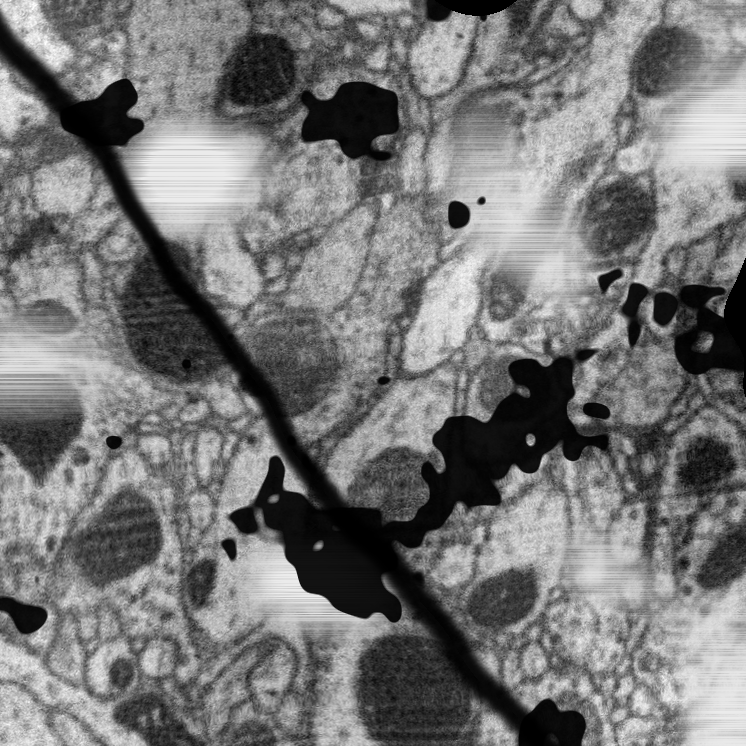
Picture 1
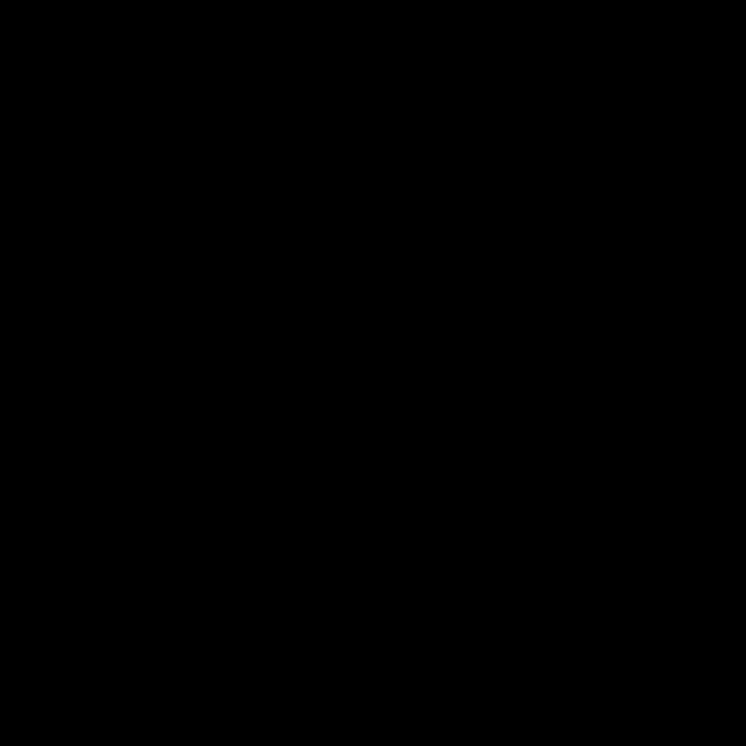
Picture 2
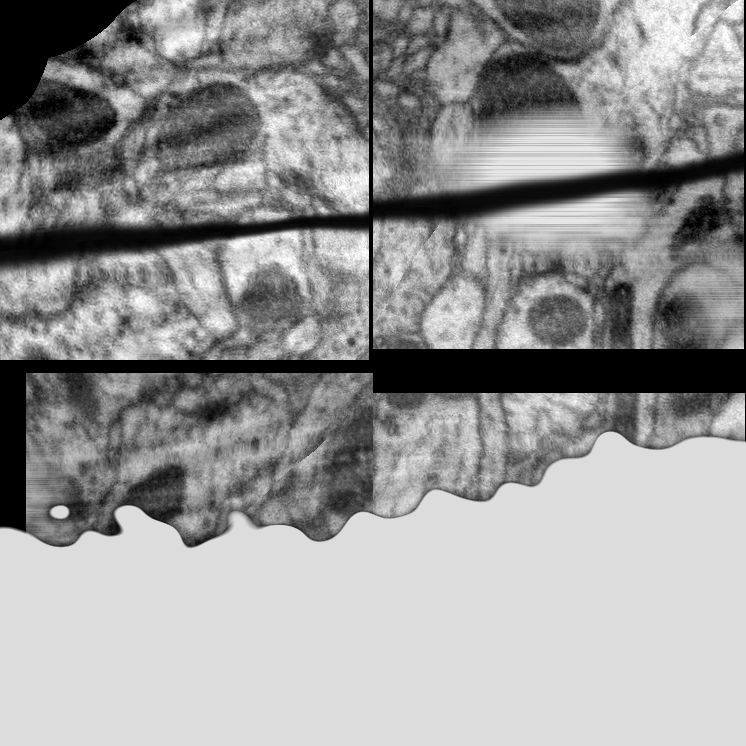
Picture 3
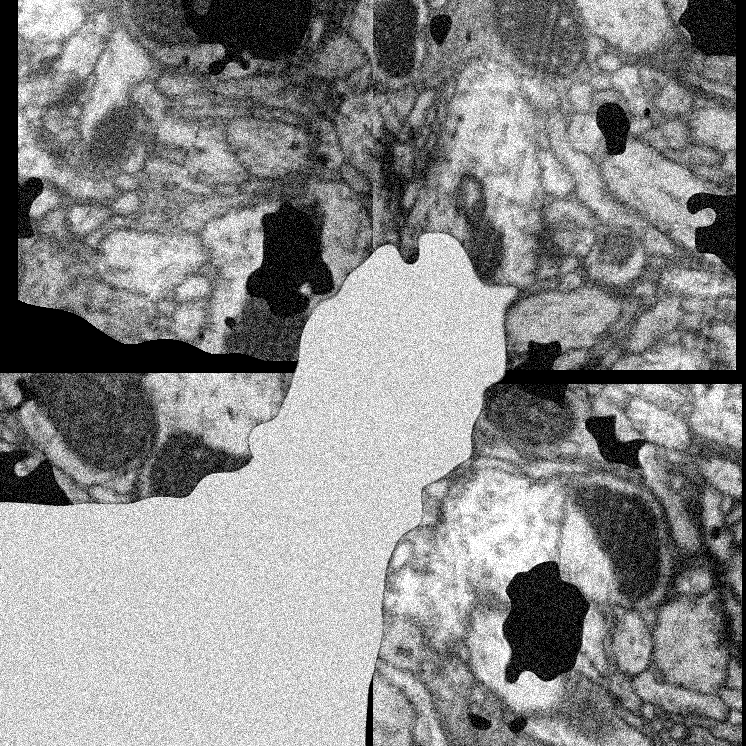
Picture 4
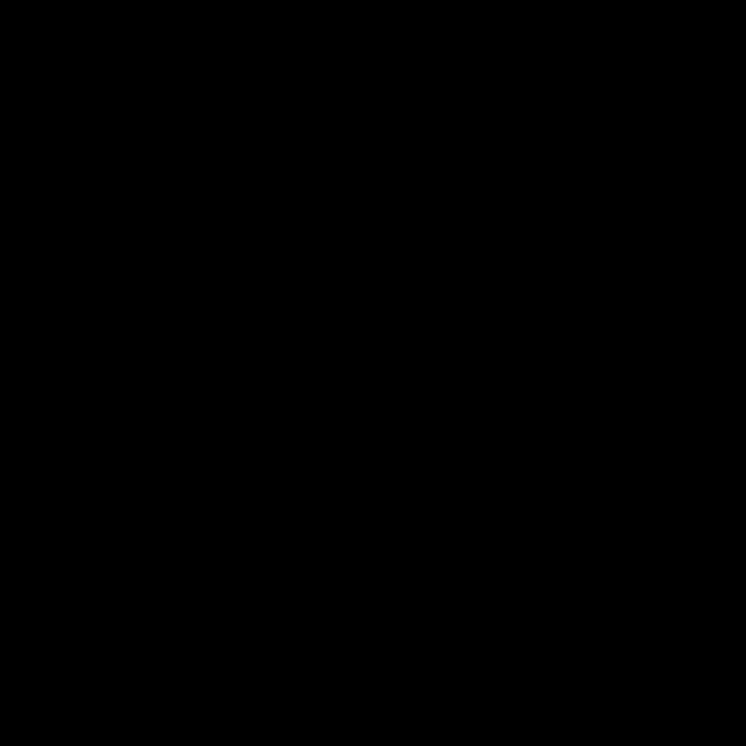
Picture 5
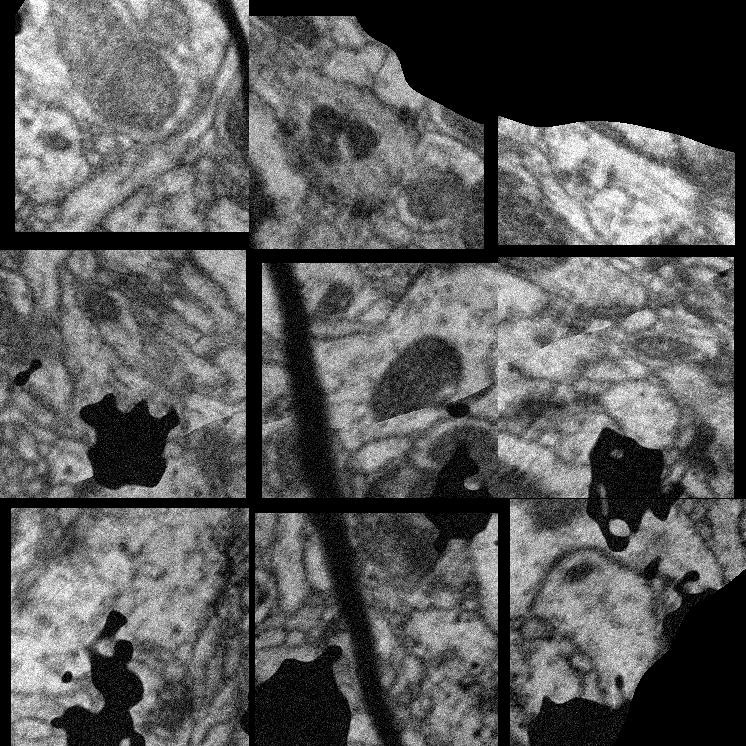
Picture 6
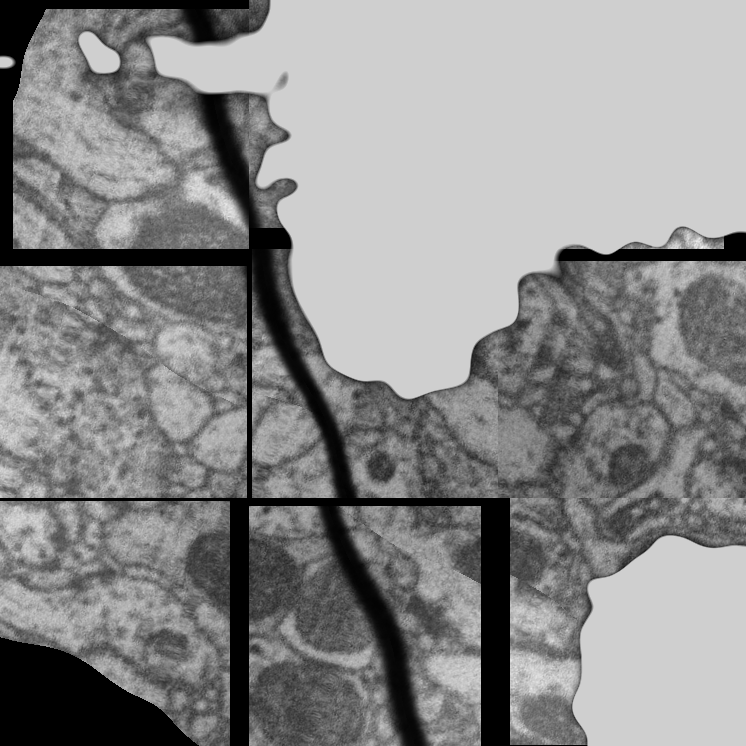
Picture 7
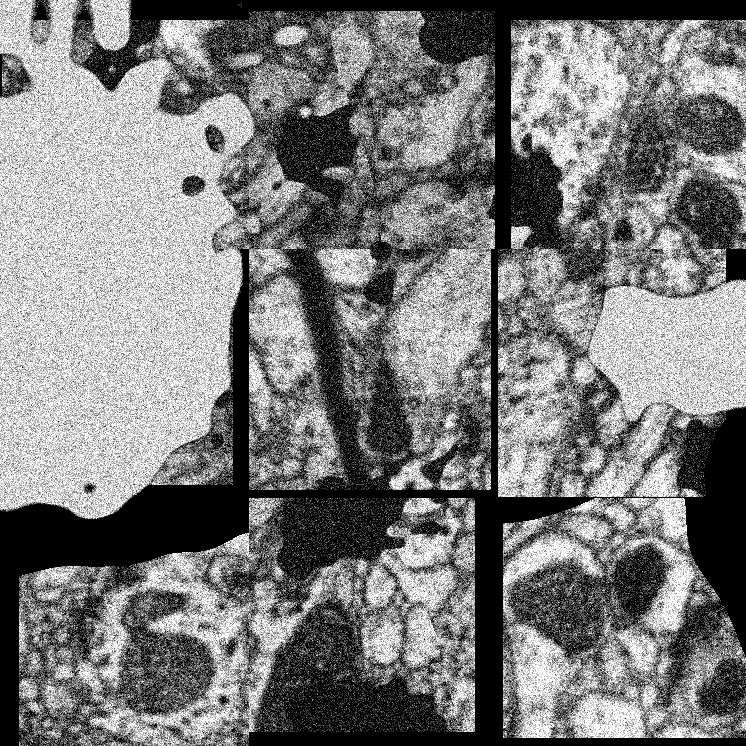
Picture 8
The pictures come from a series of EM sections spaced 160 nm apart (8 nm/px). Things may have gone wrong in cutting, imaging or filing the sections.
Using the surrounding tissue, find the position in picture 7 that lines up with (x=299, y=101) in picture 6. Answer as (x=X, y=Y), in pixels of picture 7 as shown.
(x=437, y=679)

